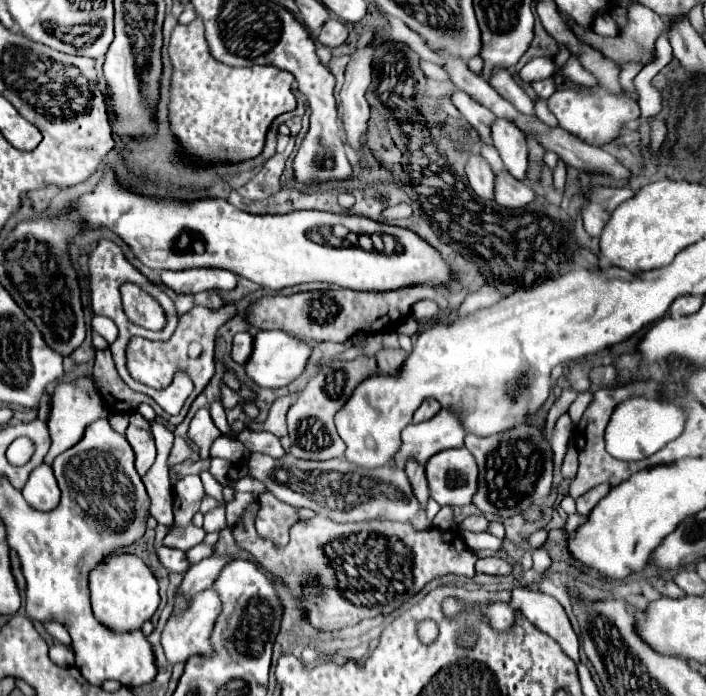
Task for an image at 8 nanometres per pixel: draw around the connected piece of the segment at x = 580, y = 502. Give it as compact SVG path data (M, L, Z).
M600 484L600 486L592 488L590 492L586 492L584 496L580 496L580 498L576 500L578 514L588 516L588 514L590 514L590 510L592 510L600 500L602 500L602 496L606 496L606 494L608 494L608 490L610 490L610 486L608 486L608 484Z

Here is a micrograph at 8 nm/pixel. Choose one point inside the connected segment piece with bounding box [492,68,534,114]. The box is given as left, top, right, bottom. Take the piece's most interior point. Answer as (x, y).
(503, 82)

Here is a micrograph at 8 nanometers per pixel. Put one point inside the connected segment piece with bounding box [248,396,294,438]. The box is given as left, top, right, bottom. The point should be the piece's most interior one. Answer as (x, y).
(276, 422)

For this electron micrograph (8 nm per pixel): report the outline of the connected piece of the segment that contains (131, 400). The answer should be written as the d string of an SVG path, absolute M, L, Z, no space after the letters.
M96 348L94 352L94 380L102 400L112 412L130 412L130 410L136 410L142 402L150 404L148 396L130 390L120 380L109 348Z

